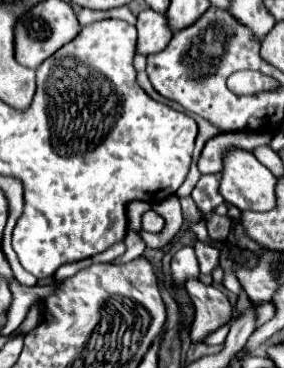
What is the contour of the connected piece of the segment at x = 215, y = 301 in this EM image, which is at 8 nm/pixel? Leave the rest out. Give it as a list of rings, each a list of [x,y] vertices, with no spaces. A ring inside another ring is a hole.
[[[189,279],[185,287],[195,303],[195,321],[191,327],[193,343],[205,341],[213,331],[227,325],[235,317],[233,303],[217,287],[207,287],[199,279]]]

